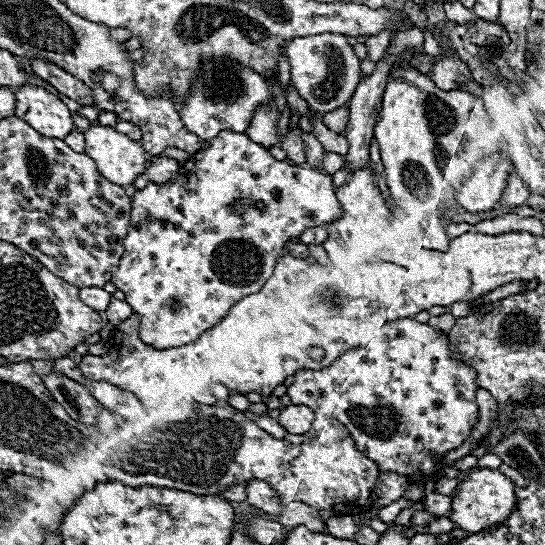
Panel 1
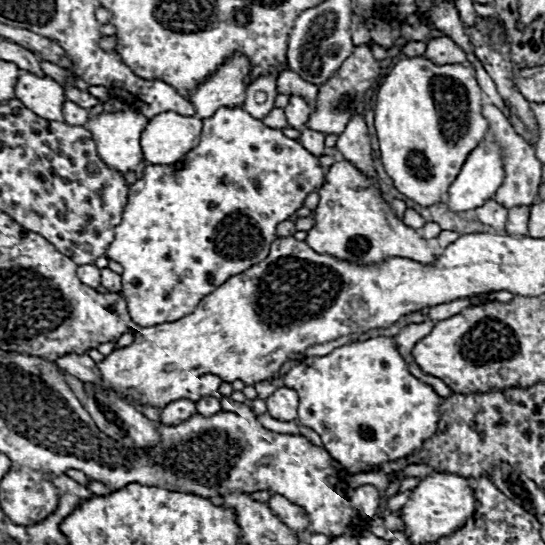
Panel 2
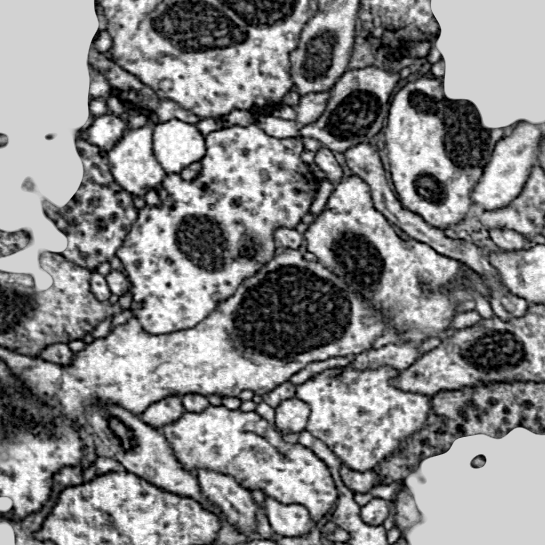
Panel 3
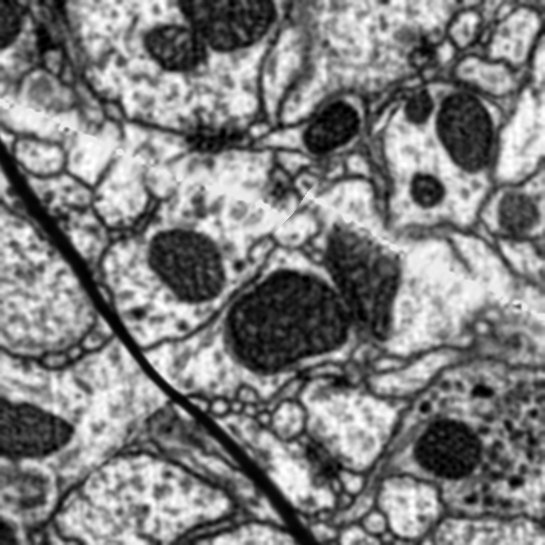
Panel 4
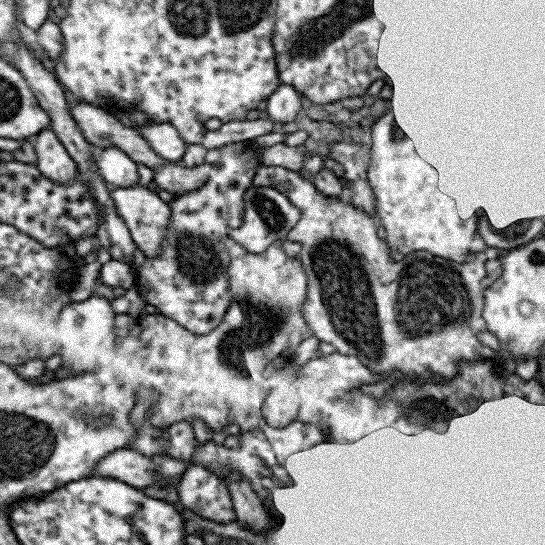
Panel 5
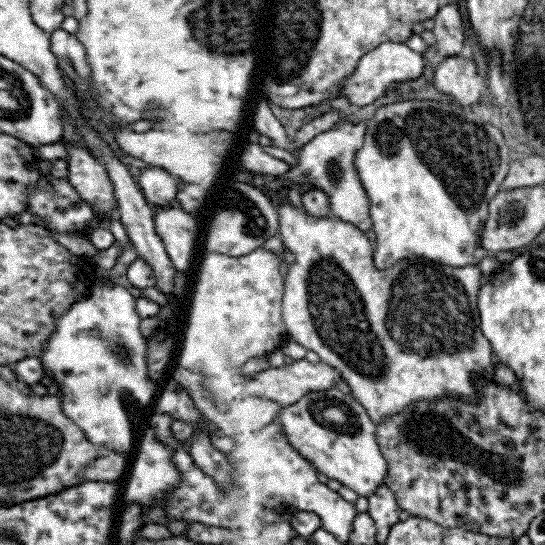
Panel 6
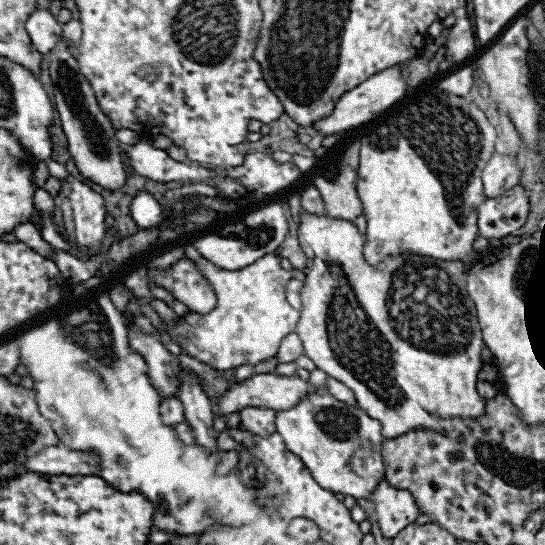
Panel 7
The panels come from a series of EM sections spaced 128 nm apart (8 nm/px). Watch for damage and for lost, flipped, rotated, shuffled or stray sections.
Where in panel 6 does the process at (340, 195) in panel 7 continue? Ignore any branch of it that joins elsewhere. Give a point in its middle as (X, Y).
(327, 164)

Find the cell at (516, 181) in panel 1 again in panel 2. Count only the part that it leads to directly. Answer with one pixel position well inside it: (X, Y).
(490, 213)

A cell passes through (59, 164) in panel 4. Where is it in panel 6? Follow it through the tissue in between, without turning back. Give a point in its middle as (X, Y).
(88, 177)

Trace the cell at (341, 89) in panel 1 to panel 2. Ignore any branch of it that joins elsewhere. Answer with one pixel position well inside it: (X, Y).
(320, 42)

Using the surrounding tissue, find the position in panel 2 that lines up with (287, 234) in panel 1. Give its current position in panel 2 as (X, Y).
(287, 208)

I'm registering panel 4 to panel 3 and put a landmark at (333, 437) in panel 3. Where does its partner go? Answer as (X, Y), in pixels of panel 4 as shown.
(333, 440)

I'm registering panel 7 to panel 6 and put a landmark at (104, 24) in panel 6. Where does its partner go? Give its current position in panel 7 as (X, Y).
(98, 31)

